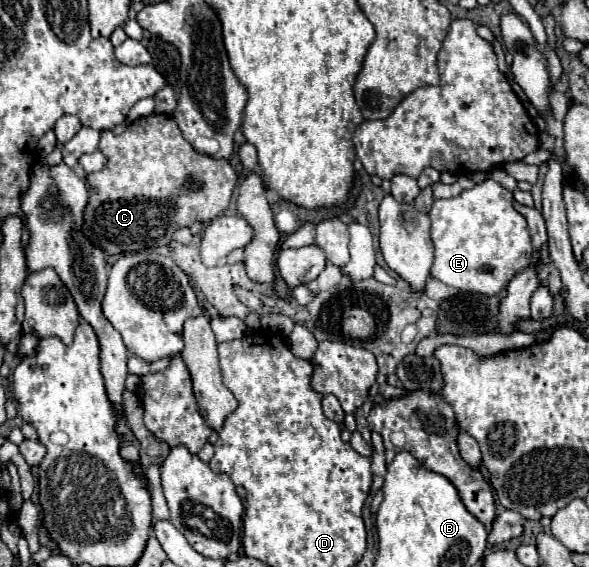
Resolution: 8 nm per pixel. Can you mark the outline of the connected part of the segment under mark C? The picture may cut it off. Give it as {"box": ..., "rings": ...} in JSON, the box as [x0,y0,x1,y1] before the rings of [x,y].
{"box":[84,115,238,255],"rings":[[[170,115],[136,119],[122,135],[104,131],[100,151],[108,163],[102,171],[88,175],[90,201],[84,211],[84,233],[108,255],[162,247],[174,231],[194,221],[208,223],[228,207],[238,183],[230,163],[194,151]]]}

